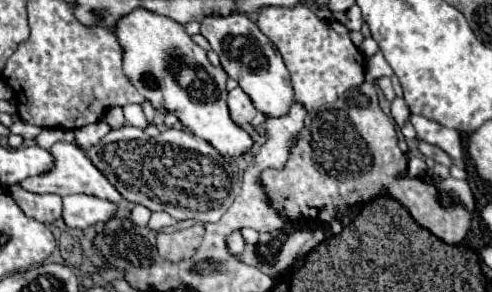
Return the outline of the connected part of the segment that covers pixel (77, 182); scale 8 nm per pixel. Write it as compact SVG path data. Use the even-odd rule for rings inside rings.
M56 142L56 146L50 148L52 156L54 156L54 164L50 170L42 172L40 176L30 176L26 180L20 182L20 186L28 192L36 192L36 194L58 194L58 196L66 196L66 194L88 194L88 196L98 196L110 202L120 202L122 196L118 194L118 190L96 170L96 166L92 166L92 162L88 162L86 154L76 146L76 144L68 144L68 142Z

